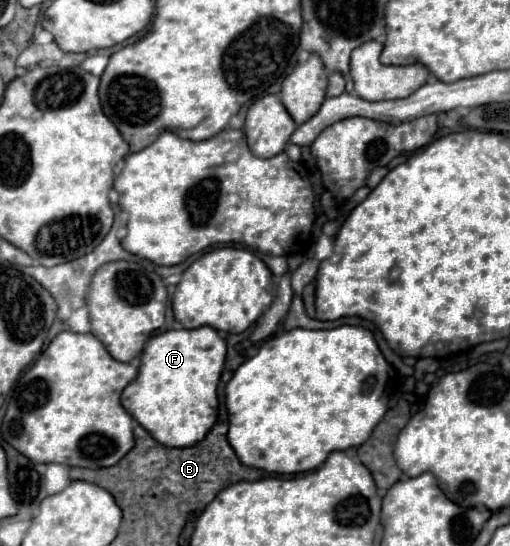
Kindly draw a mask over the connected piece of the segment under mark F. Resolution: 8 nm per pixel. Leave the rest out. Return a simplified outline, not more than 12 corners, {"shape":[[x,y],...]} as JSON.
{"shape":[[154,335],[122,407],[164,447],[216,423],[226,341]]}

